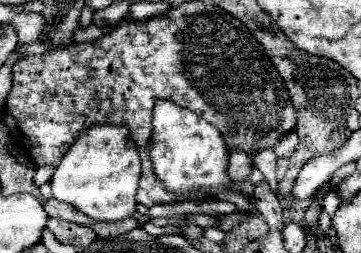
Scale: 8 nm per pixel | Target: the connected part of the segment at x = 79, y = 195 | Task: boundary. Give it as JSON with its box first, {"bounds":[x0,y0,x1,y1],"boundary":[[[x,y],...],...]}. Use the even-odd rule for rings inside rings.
{"bounds":[50,124,140,220],"boundary":[[[94,124],[74,138],[72,146],[56,166],[50,186],[56,200],[72,204],[94,220],[122,220],[136,212],[136,188],[140,174],[138,148],[124,126]]]}

